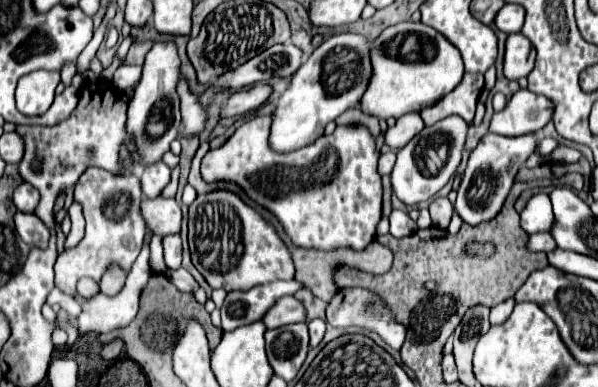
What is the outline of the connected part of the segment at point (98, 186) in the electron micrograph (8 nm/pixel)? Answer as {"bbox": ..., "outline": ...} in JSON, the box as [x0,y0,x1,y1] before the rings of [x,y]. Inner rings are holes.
{"bbox":[55,166,145,294],"outline":[[[89,166],[79,182],[75,184],[75,202],[81,204],[83,216],[85,216],[85,238],[79,242],[75,250],[59,254],[55,262],[55,284],[65,294],[75,294],[75,284],[79,278],[89,276],[99,282],[103,276],[103,270],[111,262],[121,264],[127,272],[131,270],[131,264],[141,252],[145,226],[143,218],[139,218],[139,178],[115,178],[113,174],[107,174],[107,170]]]}

